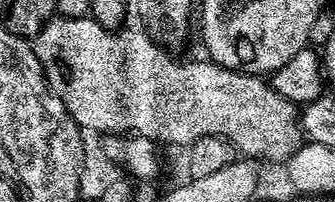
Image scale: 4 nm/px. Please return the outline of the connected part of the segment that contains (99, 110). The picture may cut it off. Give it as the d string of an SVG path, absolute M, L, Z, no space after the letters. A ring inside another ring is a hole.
M56 17L34 36L33 46L43 62L51 92L65 105L75 124L84 132L100 131L103 137L140 135L160 144L172 143L182 149L190 148L191 144L205 137L221 137L240 156L255 161L268 159L279 165L286 164L304 146L300 108L274 91L266 78L225 69L219 63L210 61L183 63L179 67L168 48L160 47L146 30L127 30L110 31L90 17Z

